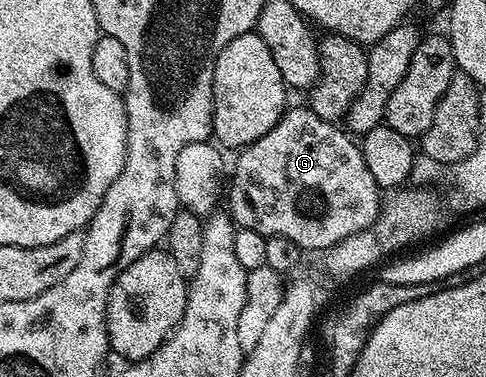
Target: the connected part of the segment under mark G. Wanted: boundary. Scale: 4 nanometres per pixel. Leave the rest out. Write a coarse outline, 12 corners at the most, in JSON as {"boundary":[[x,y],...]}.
{"boundary":[[285,108],[239,150],[239,228],[323,251],[376,222],[359,144]]}

